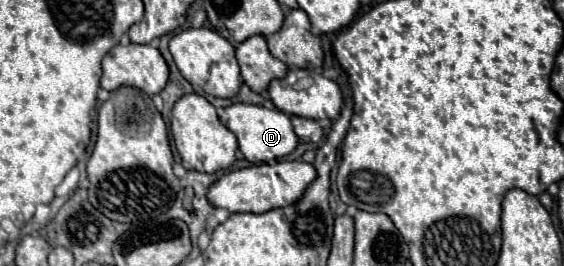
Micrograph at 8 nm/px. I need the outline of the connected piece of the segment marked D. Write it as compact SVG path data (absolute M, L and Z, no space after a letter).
M239 102L239 104L231 104L223 110L221 122L237 136L239 150L245 156L245 160L249 160L251 164L271 162L275 158L283 158L283 156L291 154L299 144L299 138L293 132L289 114L285 114L281 110L269 110L269 108L263 108L263 106Z

